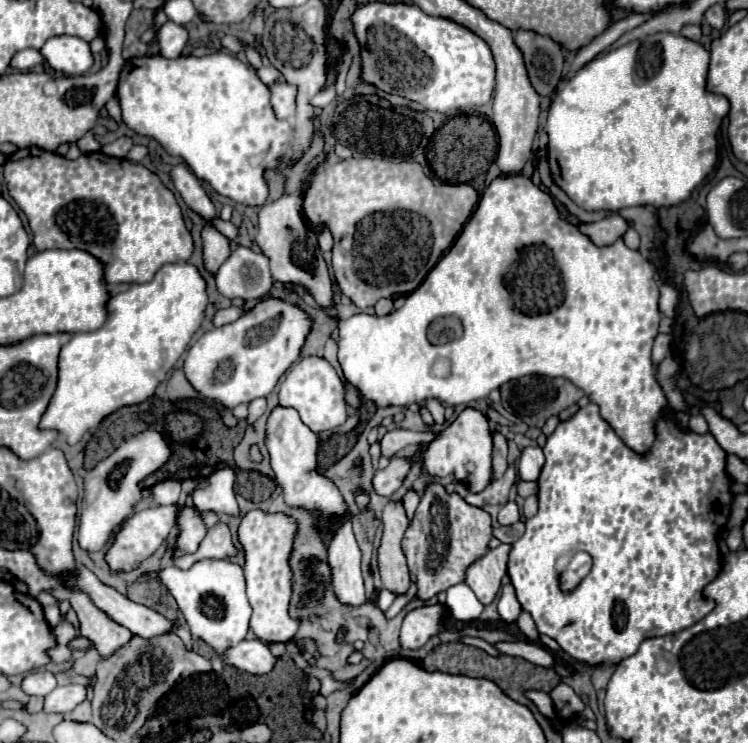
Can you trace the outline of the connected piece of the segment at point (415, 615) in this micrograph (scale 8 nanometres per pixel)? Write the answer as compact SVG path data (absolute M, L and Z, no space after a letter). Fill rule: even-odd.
M428 604L406 614L400 630L400 646L404 650L422 648L434 634L438 634L442 616L444 616L442 604L434 604L434 606Z

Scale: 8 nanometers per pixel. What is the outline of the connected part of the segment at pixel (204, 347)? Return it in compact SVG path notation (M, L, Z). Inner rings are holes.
M266 298L240 320L202 334L188 350L182 370L200 396L224 408L236 408L254 398L266 398L274 390L278 378L298 360L308 332L310 318L298 306Z

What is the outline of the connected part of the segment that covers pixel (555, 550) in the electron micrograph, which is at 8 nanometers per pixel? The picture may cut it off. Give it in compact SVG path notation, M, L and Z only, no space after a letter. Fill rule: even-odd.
M592 402L584 408L580 408L570 420L560 422L558 428L548 436L548 442L544 446L546 464L544 464L542 474L538 478L538 500L540 500L538 514L526 520L524 536L512 544L512 552L510 552L510 560L508 560L508 576L512 580L512 586L516 590L516 600L520 602L522 610L532 616L532 620L536 624L536 630L540 634L546 634L546 636L554 638L570 658L574 658L578 662L584 662L590 668L618 664L620 660L636 654L642 640L654 638L654 636L668 636L668 634L676 634L680 630L686 630L688 626L694 626L696 622L700 622L700 618L710 614L712 608L714 608L712 602L704 600L702 590L720 572L720 550L718 550L718 544L716 544L716 536L720 532L720 526L726 526L730 506L732 506L730 480L726 476L726 452L718 446L718 442L712 438L712 434L700 436L700 434L680 430L674 424L670 414L664 416L662 420L658 420L656 434L658 434L658 438L656 438L652 450L646 456L640 456L640 454L632 452L616 436L616 432L610 428L610 424L606 420L602 420L602 416L598 412L598 406L592 404ZM578 550L584 550L584 552L592 554L594 566L592 566L590 574L574 590L564 592L560 588L560 572L556 570L556 562L558 562L560 556L568 556L568 554L574 554Z

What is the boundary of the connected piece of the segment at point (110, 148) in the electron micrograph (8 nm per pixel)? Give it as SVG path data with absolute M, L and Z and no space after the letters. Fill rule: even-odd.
M121 137L120 139L116 140L111 144L104 145L101 151L108 156L124 159L131 146L132 141L130 138Z

